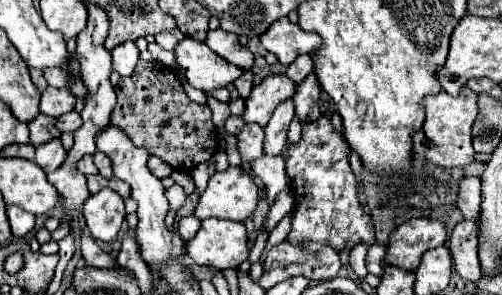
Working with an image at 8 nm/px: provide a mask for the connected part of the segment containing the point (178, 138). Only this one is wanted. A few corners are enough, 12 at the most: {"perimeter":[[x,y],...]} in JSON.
{"perimeter":[[139,60],[111,124],[185,174],[213,156],[211,108]]}

